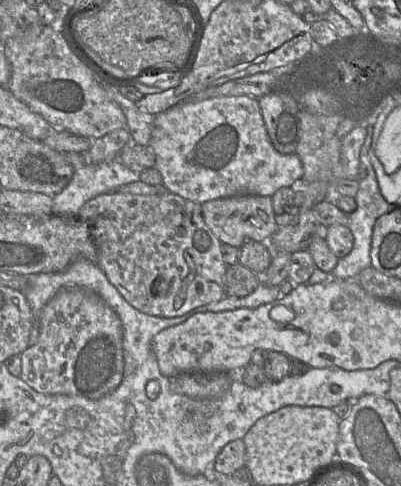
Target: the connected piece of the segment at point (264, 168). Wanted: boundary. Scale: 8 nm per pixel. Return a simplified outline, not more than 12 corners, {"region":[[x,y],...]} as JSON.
{"region":[[258,99],[187,100],[148,146],[166,191],[199,204],[296,191]]}

